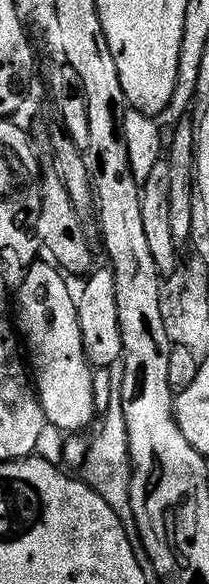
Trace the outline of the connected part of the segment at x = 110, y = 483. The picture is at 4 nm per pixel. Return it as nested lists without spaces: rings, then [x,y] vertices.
[[[121,366],[110,367],[111,372],[111,402],[103,414],[105,423],[101,426],[101,435],[89,443],[89,451],[83,467],[83,480],[96,494],[103,496],[107,504],[121,521],[129,524],[133,520],[131,508],[131,480],[133,479],[133,461],[129,455],[129,437],[127,436],[127,420],[123,412],[123,376],[125,369]]]

